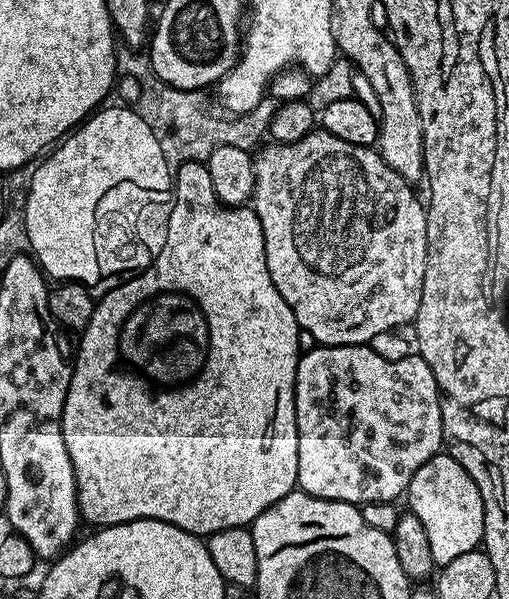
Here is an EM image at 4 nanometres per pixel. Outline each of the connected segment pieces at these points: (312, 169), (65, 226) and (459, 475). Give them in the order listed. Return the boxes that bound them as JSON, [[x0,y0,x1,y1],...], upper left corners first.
[[250,130,428,346],[22,110,169,285],[406,454,484,566]]

